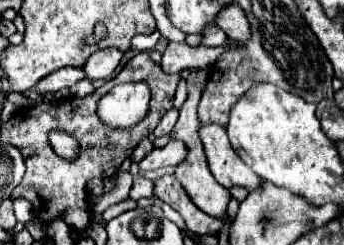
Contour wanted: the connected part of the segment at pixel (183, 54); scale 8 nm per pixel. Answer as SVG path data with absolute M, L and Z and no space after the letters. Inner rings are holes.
M169 42L161 60L161 70L173 74L183 68L209 68L217 60L219 52L223 52L223 46L207 48L207 46L189 46L185 42L181 44Z

